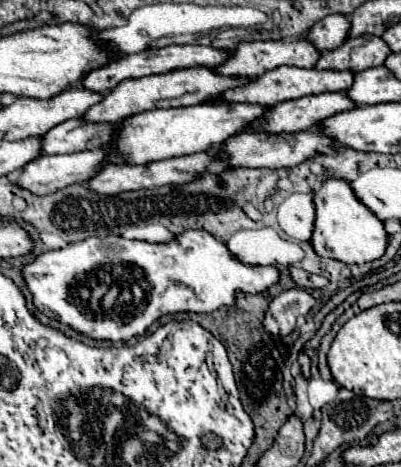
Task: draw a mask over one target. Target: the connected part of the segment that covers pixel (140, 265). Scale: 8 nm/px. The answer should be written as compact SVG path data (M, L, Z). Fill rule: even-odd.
M185 230L175 240L165 244L149 244L141 240L125 240L119 236L87 238L83 242L69 244L61 250L51 250L37 256L23 268L23 278L33 294L33 304L39 312L57 318L73 330L91 336L95 340L127 342L133 336L145 334L145 330L163 314L173 312L215 312L221 306L235 302L235 290L259 294L279 282L281 272L275 266L251 266L237 260L225 242L217 240L205 230ZM111 286L117 286L121 304L113 310L103 308L103 298Z

